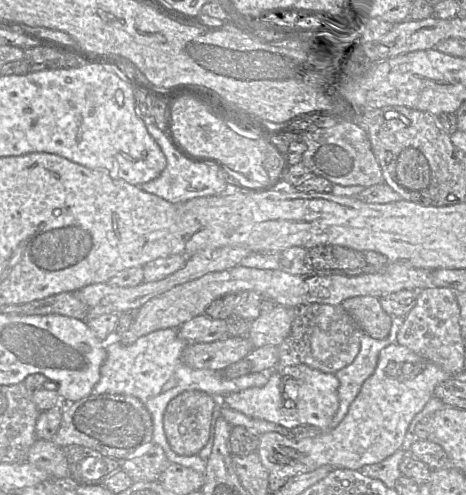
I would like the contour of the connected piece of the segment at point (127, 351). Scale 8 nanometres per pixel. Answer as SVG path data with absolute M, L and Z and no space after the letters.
M168 328L151 332L138 338L131 345L122 345L114 335L105 342L106 359L100 369L100 379L94 386L93 395L125 394L138 398L147 408L153 423L152 442L159 445L169 462L191 468L204 475L206 461L196 455L181 456L170 447L163 429L163 415L168 403L185 391L198 390L215 398L240 392L242 390L262 387L268 382L269 374L258 372L234 379L222 376L221 371L211 369L193 369L182 362L182 352L189 344L180 339L177 329Z

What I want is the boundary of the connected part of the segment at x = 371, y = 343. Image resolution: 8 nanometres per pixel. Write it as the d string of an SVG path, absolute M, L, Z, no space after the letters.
M393 317L391 330L385 339L376 339L364 333L361 348L355 360L335 373L339 380L339 407L329 429L337 427L344 419L363 383L374 373L380 351L386 346L396 343L398 331L403 323L404 317Z

